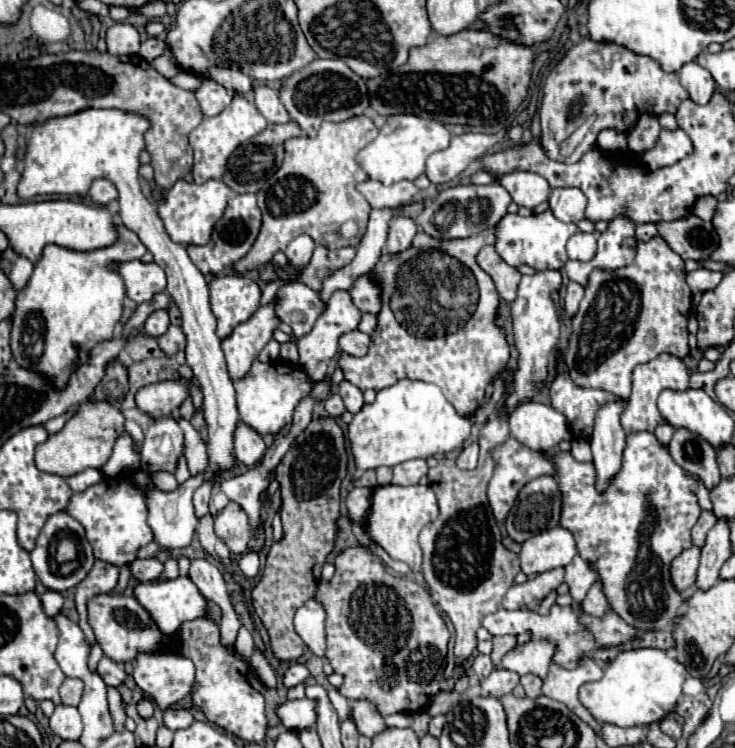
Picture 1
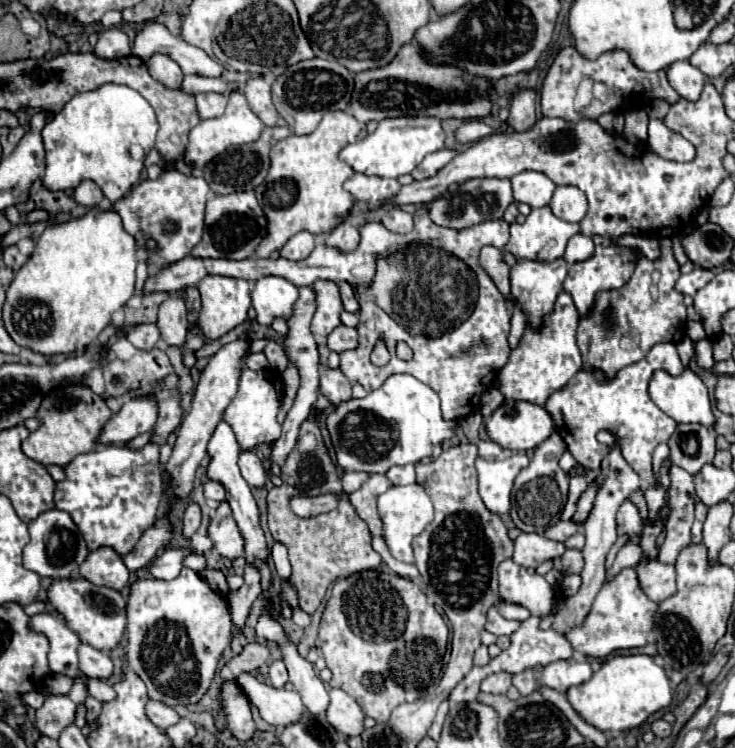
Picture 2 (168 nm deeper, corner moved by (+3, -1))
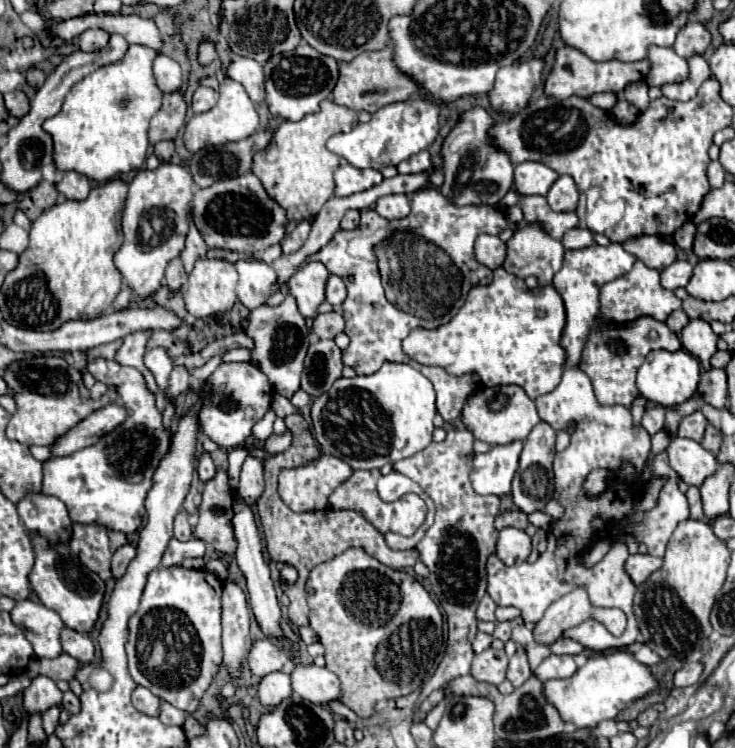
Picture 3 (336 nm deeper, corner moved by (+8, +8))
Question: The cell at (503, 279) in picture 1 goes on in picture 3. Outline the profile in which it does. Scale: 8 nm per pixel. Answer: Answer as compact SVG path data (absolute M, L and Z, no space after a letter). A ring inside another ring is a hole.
M480 235L474 245L476 261L488 269L498 269L506 257L506 245L494 235Z

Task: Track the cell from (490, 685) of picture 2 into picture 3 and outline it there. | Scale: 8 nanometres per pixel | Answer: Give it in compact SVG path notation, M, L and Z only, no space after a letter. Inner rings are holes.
M486 649L472 661L472 677L490 685L500 685L506 679L508 657L502 649Z

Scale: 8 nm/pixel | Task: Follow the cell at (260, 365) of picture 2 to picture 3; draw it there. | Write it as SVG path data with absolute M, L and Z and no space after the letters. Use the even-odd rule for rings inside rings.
M232 349L222 355L222 361L250 361L250 357L252 357L250 349Z

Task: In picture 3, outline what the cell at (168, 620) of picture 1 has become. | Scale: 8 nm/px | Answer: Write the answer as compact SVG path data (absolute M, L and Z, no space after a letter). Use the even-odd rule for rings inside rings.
M180 565L168 569L158 567L148 573L140 607L128 623L130 635L126 643L126 653L128 653L132 679L136 681L136 685L150 689L162 701L168 701L186 713L196 711L200 697L212 683L212 677L218 673L218 667L222 663L220 593L222 593L222 581L216 575L208 573L206 569L184 569Z

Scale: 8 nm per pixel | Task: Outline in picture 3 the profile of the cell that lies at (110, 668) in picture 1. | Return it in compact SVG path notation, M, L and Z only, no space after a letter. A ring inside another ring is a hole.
M64 627L62 635L60 635L60 641L62 641L62 649L70 657L78 659L82 665L88 665L88 663L94 661L96 647L94 647L94 643L90 641L90 637L86 633L78 633L74 629Z

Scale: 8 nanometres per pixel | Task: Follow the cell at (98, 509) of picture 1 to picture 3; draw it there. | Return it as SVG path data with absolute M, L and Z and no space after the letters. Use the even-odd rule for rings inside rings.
M106 359L88 361L86 367L104 385L118 387L122 403L130 411L128 419L122 425L118 425L114 431L106 433L98 443L84 447L72 455L52 457L52 459L44 461L42 493L58 497L68 507L70 519L74 523L100 523L102 527L130 535L142 525L142 521L146 517L146 507L144 507L146 493L152 487L152 473L154 473L158 461L162 459L162 455L166 455L166 451L170 447L170 433L162 427L162 413L156 409L154 395L146 389L146 383L144 383L144 377L140 371L136 371L134 367L124 367L116 361L106 361Z

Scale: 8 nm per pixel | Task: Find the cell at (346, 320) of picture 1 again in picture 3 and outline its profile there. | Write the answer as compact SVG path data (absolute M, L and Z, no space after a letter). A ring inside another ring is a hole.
M310 261L288 279L288 291L296 297L298 309L304 317L314 319L318 315L318 305L326 301L324 291L328 277L330 273L322 263Z

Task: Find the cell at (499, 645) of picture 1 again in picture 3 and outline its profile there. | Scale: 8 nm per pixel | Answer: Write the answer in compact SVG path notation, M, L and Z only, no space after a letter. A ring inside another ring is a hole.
M504 621L504 623L496 623L496 631L492 633L496 639L500 639L500 641L508 641L510 639L510 635L512 635L512 627L516 625L516 621Z

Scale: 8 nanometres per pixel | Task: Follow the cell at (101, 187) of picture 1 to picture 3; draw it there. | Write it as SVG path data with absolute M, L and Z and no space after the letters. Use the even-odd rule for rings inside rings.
M66 171L62 181L56 183L56 189L66 197L66 199L76 199L76 201L82 201L88 197L92 185L90 185L90 179L86 175L80 175L76 171Z

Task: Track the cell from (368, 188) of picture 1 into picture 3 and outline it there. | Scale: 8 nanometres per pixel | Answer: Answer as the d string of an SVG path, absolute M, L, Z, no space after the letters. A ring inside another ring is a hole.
M342 161L334 173L334 181L336 181L336 195L342 197L378 185L382 181L382 173L376 169L358 169Z

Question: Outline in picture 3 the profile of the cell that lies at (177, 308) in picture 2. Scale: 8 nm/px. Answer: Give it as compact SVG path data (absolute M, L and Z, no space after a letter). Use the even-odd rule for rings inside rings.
M172 259L170 265L166 267L166 285L172 293L180 291L182 289L182 283L186 281L186 273L184 273L184 267L182 267L182 261L180 259Z

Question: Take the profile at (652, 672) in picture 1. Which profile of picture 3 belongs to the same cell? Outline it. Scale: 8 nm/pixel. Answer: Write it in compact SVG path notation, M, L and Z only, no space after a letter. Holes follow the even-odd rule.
M624 649L598 653L590 657L588 663L580 667L572 677L550 679L544 683L544 695L558 709L560 717L576 727L586 729L594 729L606 719L616 719L616 715L624 711L632 701L642 699L656 689L658 681L654 679L650 669L644 663L636 661L634 655Z

